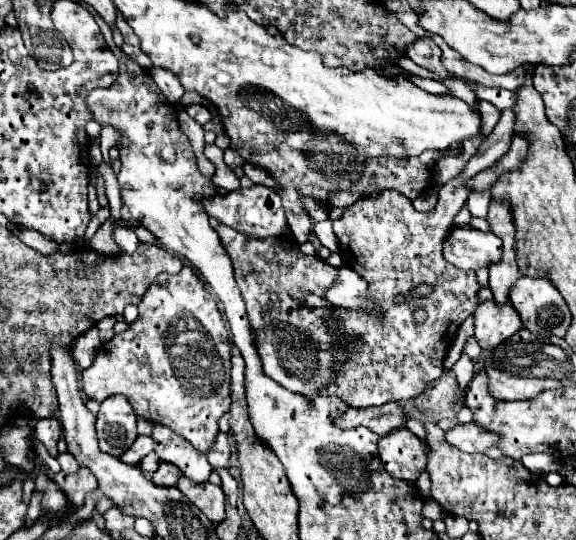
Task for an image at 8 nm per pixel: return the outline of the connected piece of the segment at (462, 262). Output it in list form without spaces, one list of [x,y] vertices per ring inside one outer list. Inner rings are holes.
[[[454,226],[444,244],[444,258],[460,270],[488,268],[502,258],[502,240],[470,226]]]

